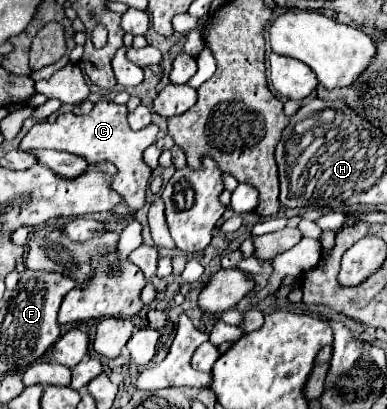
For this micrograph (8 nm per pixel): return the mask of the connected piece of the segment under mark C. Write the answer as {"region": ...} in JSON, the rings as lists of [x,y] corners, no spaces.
{"region":[[[102,99],[94,105],[90,115],[74,115],[64,113],[56,117],[56,123],[38,123],[34,125],[26,137],[20,141],[20,151],[32,149],[56,149],[84,157],[88,163],[112,161],[118,167],[118,175],[114,177],[114,189],[124,197],[124,203],[136,213],[146,203],[146,187],[152,175],[152,169],[142,161],[142,153],[148,145],[156,143],[158,125],[148,125],[142,131],[132,131],[126,121],[128,109],[126,105],[118,105],[110,99]]]}

